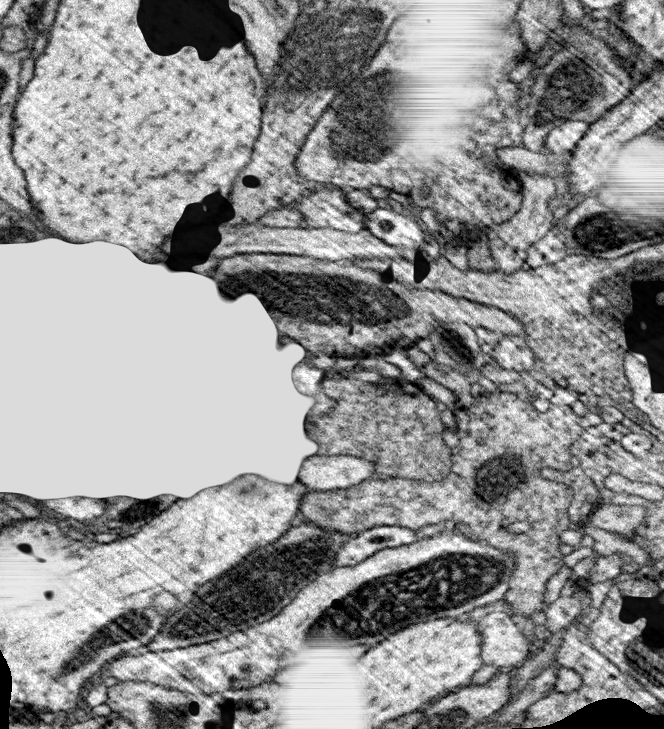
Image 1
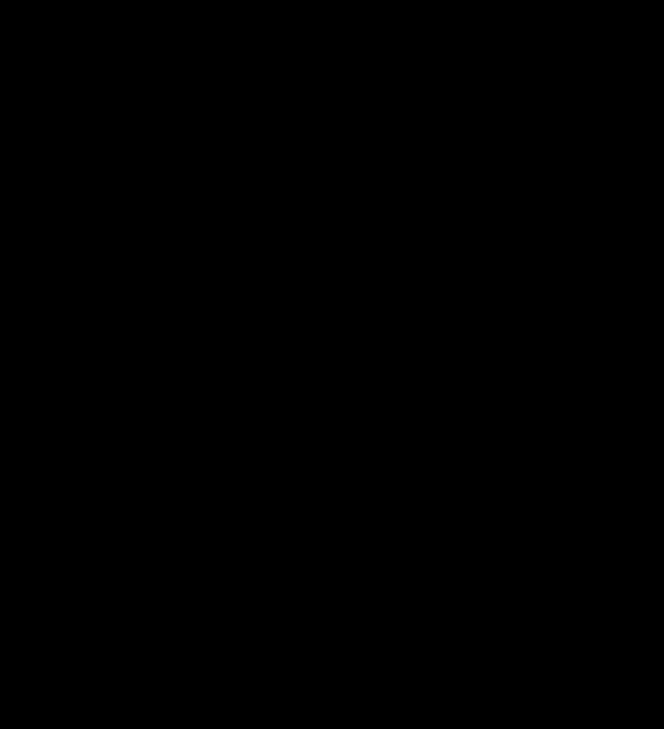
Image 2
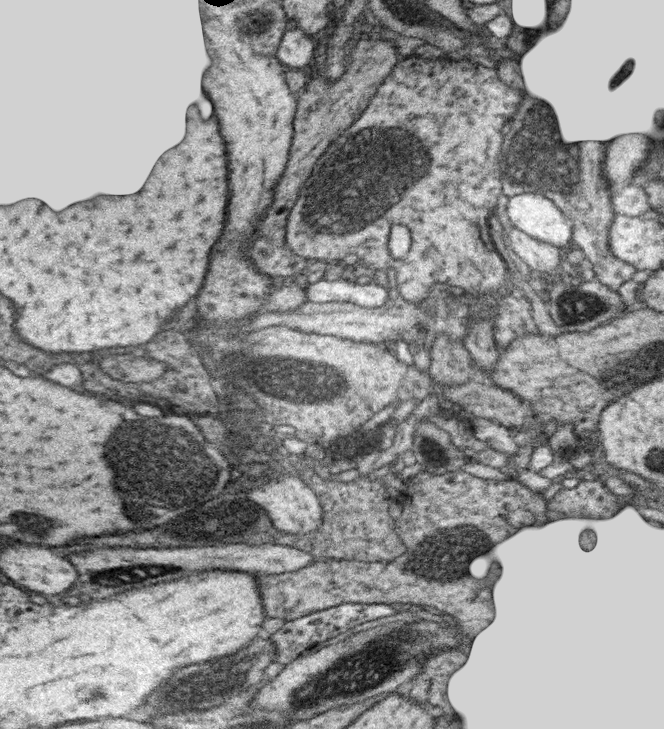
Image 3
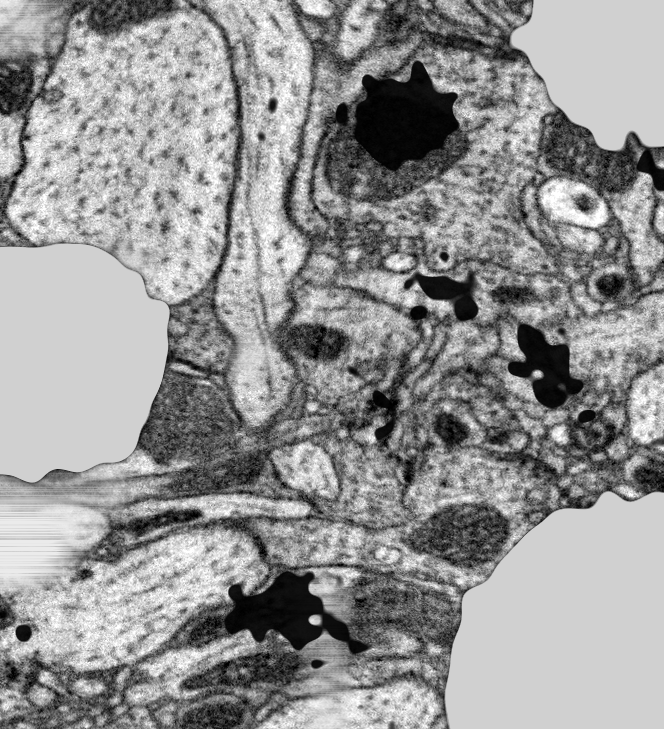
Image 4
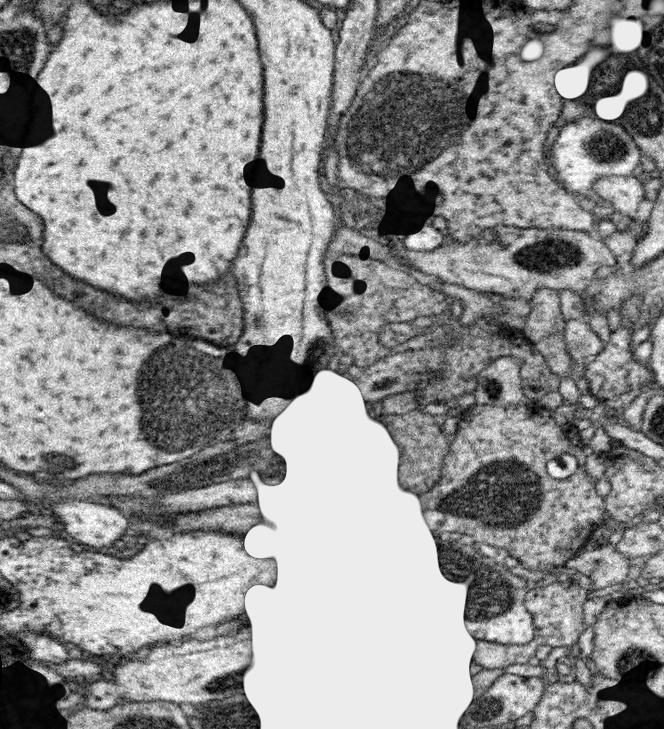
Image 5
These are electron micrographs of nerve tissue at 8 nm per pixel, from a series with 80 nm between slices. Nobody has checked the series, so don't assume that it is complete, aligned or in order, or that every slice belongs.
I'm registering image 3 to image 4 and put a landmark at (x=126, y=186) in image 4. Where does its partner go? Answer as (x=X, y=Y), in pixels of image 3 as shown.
(x=93, y=228)

